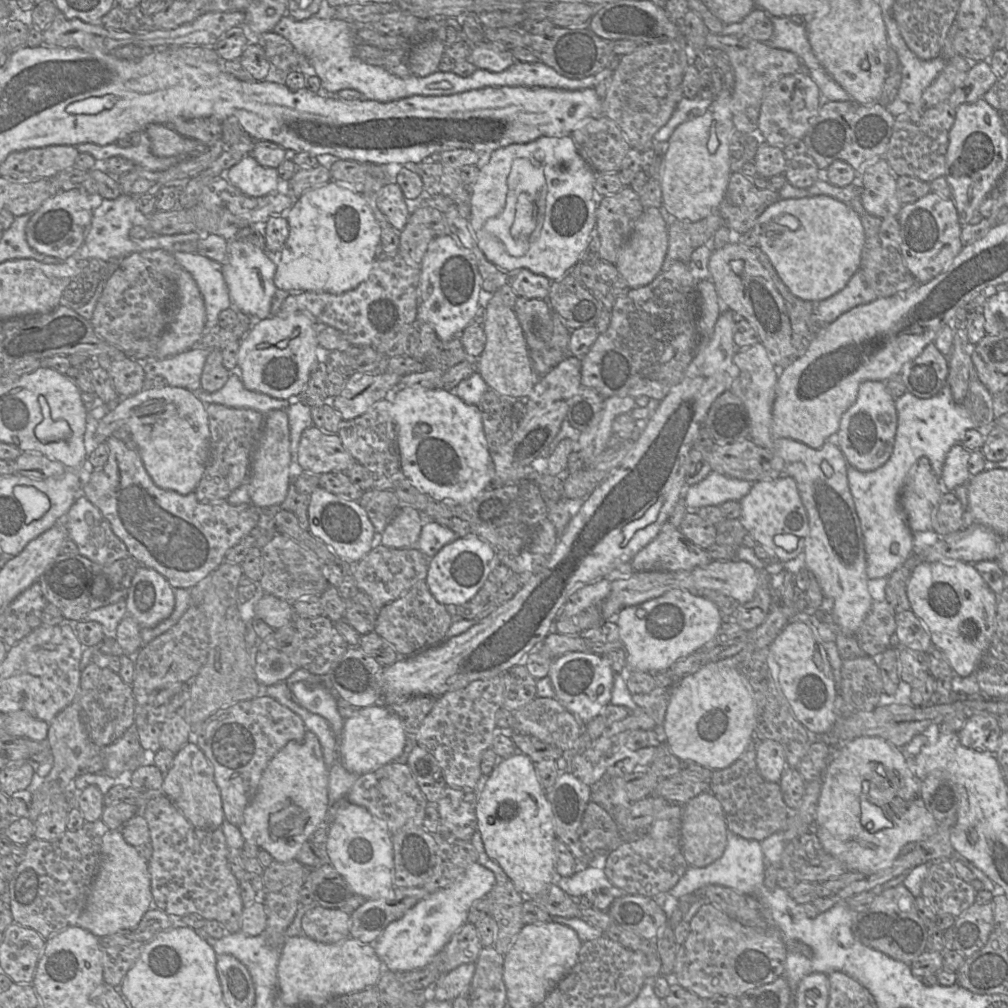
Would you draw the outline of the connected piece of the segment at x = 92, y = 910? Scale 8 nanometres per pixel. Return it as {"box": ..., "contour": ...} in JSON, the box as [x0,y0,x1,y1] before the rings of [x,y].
{"box":[76,830,153,938],"contour":[[[108,830],[102,838],[98,872],[76,926],[98,938],[117,933],[132,933],[153,905],[148,862],[135,847],[125,841],[120,830]]]}

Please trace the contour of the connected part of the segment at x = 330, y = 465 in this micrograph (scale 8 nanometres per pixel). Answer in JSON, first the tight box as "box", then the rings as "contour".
{"box":[297,425,356,476],"contour":[[[315,425],[303,431],[297,455],[303,471],[318,476],[328,472],[345,472],[356,462],[337,433],[326,433]]]}

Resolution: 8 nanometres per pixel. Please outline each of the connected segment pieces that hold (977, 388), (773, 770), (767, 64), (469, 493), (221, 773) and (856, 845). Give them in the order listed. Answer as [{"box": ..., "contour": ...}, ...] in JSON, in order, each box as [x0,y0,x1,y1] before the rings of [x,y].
[{"box":[847,365,995,580],"contour":[[[973,365],[968,393],[962,403],[955,402],[950,386],[946,383],[931,398],[918,398],[906,391],[895,404],[897,430],[888,461],[873,471],[860,471],[851,465],[848,465],[847,470],[850,492],[864,537],[869,580],[889,577],[913,553],[914,534],[900,503],[901,492],[913,465],[921,457],[927,457],[933,473],[941,478],[947,453],[956,443],[961,443],[966,431],[978,429],[985,441],[995,421],[993,396],[980,381]]]},{"box":[756,739,786,783],"contour":[[[769,739],[757,742],[756,766],[766,781],[779,783],[783,769],[786,767],[782,745]]]},{"box":[706,33,804,134],"contour":[[[707,33],[706,47],[722,50],[730,60],[735,77],[731,100],[732,121],[737,131],[746,134],[752,134],[758,128],[762,99],[771,84],[783,76],[798,72],[801,65],[804,65],[793,52],[774,48],[767,42],[746,36]]]},{"box":[390,385,495,503],"contour":[[[421,385],[395,390],[390,395],[390,402],[397,432],[400,469],[417,489],[437,502],[452,500],[456,503],[467,503],[493,486],[495,470],[479,406],[465,403],[452,391]]]},{"box":[193,696,306,826],"contour":[[[269,696],[220,709],[196,729],[193,740],[213,766],[226,821],[240,826],[268,762],[289,741],[302,740],[306,731],[300,716]]]},{"box":[813,736,938,874],"contour":[[[862,736],[846,743],[839,749],[838,756],[827,765],[823,775],[822,788],[816,809],[816,821],[813,829],[823,849],[840,860],[851,872],[870,874],[889,867],[905,845],[911,842],[923,841],[935,834],[938,830],[938,823],[926,809],[922,800],[920,782],[910,768],[902,750],[886,740],[880,737]]]}]

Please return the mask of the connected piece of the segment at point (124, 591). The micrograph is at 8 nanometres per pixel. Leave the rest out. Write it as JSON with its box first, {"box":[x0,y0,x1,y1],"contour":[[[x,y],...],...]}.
{"box":[39,553,140,622],"contour":[[[79,553],[59,555],[39,582],[47,602],[55,605],[67,621],[77,622],[92,610],[126,599],[132,579],[140,565],[132,556],[102,565]]]}

